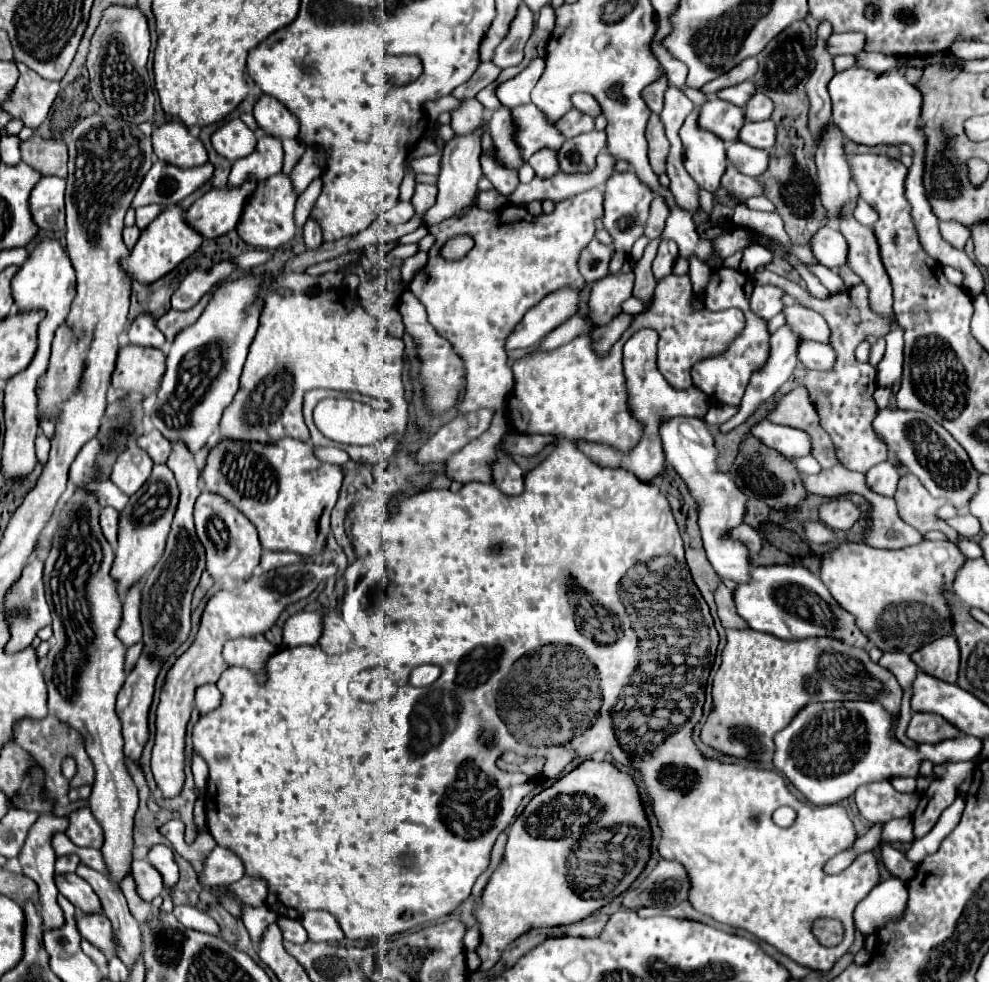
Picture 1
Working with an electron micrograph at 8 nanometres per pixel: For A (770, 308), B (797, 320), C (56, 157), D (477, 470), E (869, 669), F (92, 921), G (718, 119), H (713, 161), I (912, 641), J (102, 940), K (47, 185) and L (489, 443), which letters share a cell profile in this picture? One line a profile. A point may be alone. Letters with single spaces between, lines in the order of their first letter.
A
B
C
D L
E
F J
G
H
I
K

